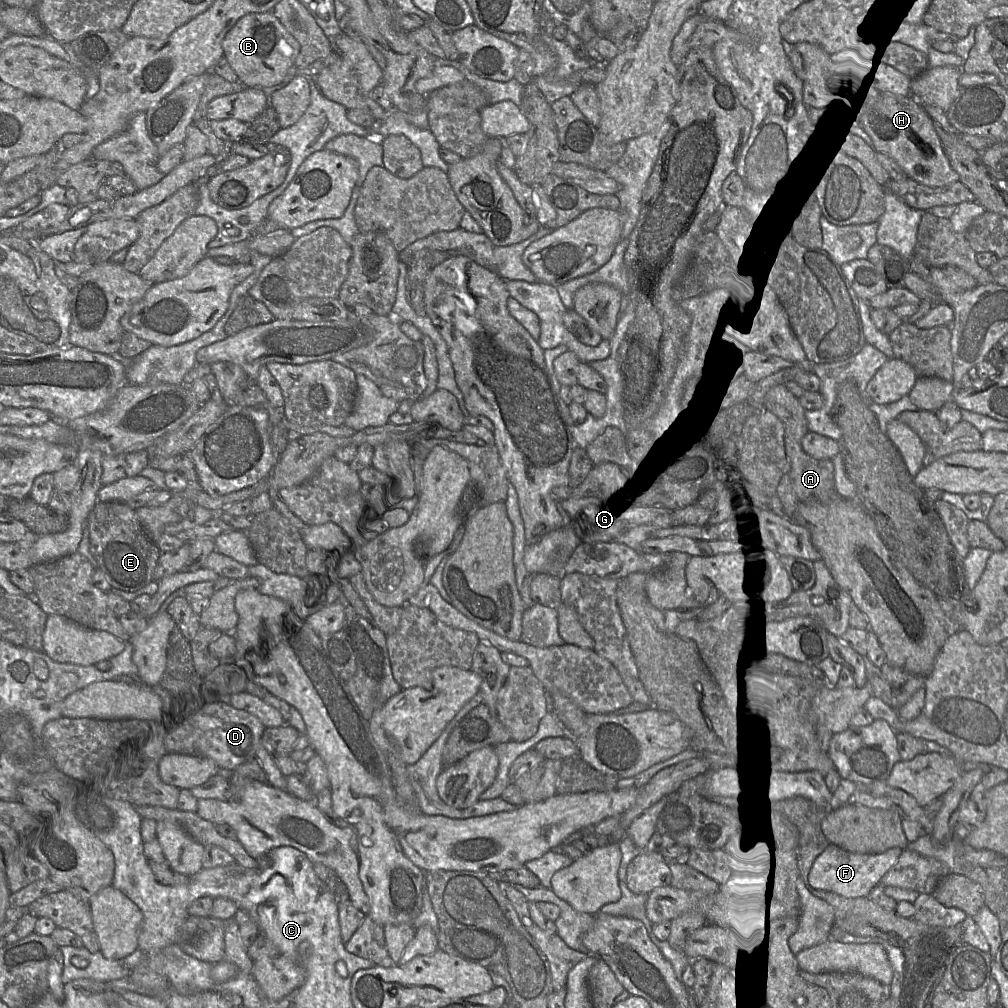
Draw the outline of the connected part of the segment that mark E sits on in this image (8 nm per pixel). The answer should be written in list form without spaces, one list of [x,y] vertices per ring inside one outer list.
[[[97,501],[88,515],[87,527],[90,553],[111,588],[134,592],[154,581],[154,570],[161,552],[144,530],[135,510],[125,502]]]

